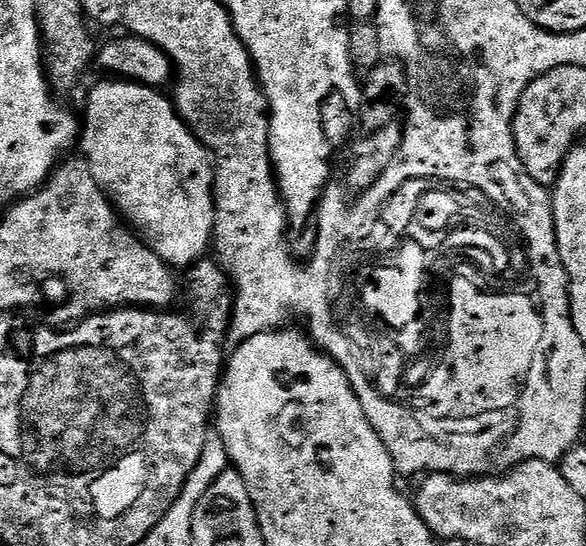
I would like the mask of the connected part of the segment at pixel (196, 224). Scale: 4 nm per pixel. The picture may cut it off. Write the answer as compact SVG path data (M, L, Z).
M108 79L112 80L98 85L88 96L84 120L82 116L83 159L113 208L143 237L152 252L173 269L187 269L201 259L213 243L214 176L206 149L178 115L171 99L163 100L159 91L139 82Z

